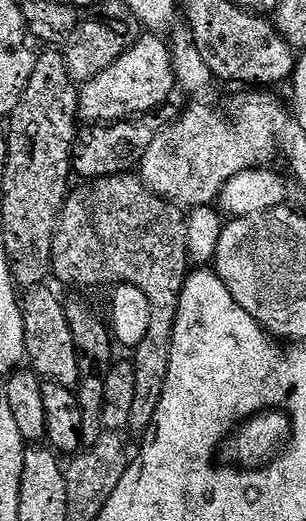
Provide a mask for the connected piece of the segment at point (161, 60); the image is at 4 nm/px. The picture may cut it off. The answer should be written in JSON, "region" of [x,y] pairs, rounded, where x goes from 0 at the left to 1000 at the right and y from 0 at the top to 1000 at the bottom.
{"region":[[[497,63],[448,73],[431,92],[386,117],[356,121],[320,148],[271,161],[255,175],[255,221],[278,238],[350,240],[507,215],[562,182],[578,165],[552,100]]]}

